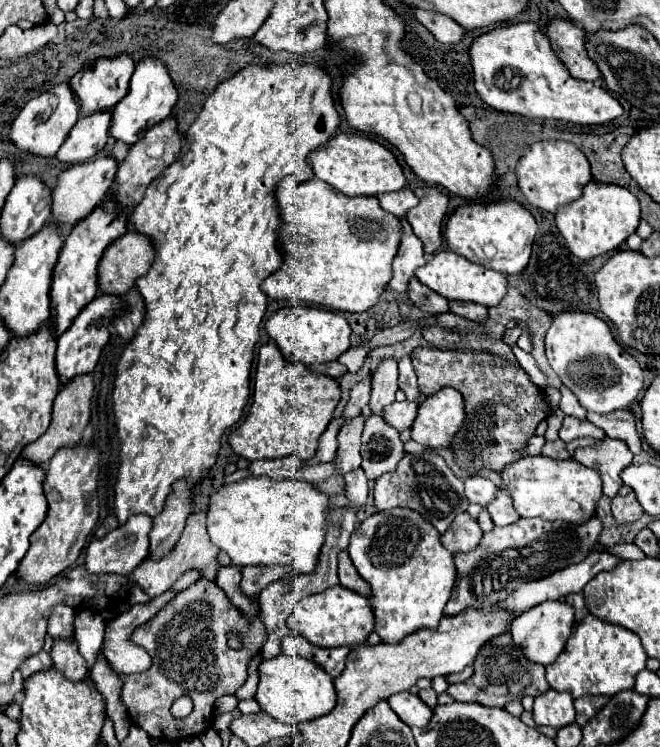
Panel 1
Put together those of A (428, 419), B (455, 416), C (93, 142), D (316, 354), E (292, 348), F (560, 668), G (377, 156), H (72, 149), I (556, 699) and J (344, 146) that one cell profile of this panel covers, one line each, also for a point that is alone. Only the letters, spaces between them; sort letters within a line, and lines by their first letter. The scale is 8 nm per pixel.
A B
C H
D E
F
G J
I

